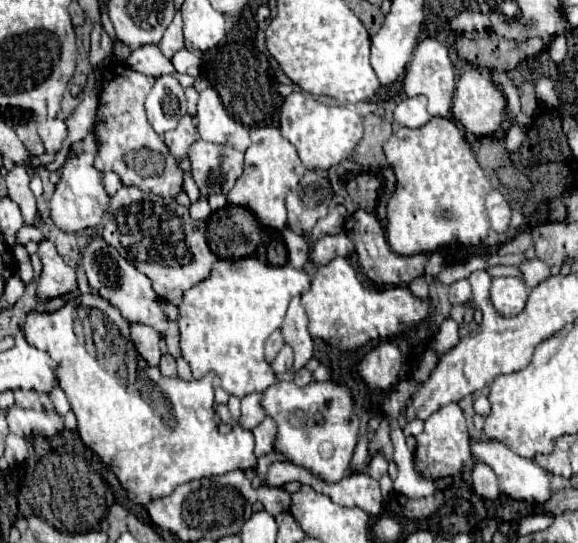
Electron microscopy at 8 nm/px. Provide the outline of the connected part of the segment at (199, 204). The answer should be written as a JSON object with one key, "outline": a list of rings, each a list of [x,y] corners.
{"outline":[[[199,198],[197,202],[191,202],[189,210],[191,210],[191,216],[193,216],[193,218],[205,218],[205,216],[209,216],[209,214],[211,214],[209,204],[207,204],[207,200],[205,200],[205,198]]]}

